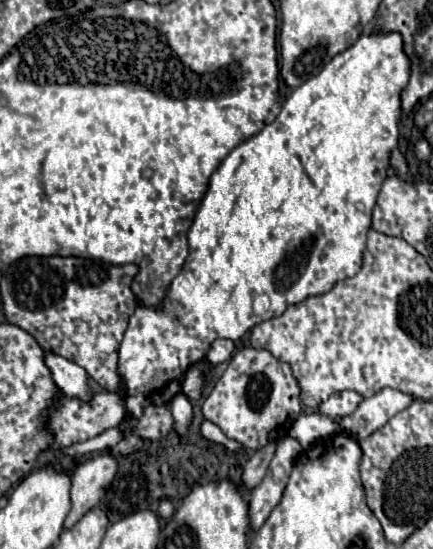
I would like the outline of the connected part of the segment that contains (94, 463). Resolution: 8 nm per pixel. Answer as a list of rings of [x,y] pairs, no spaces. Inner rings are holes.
[[[105,451],[97,457],[87,459],[73,471],[73,485],[71,485],[71,511],[65,519],[65,527],[73,527],[89,507],[99,505],[105,497],[105,487],[111,485],[117,473],[117,459]]]

